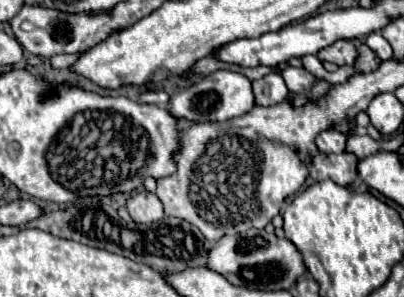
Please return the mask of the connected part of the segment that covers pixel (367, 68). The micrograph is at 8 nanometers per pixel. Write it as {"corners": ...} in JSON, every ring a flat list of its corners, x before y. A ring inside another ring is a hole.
{"corners":[[353,40,353,42,357,46,357,50,359,50,359,58,357,58,355,66,353,66,355,72,373,72,381,64,381,60,365,44,359,44,359,40]]}

